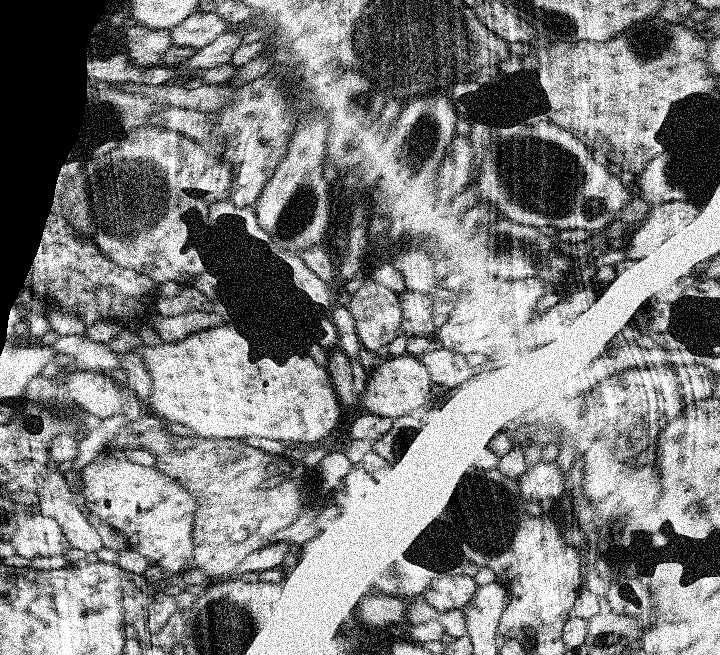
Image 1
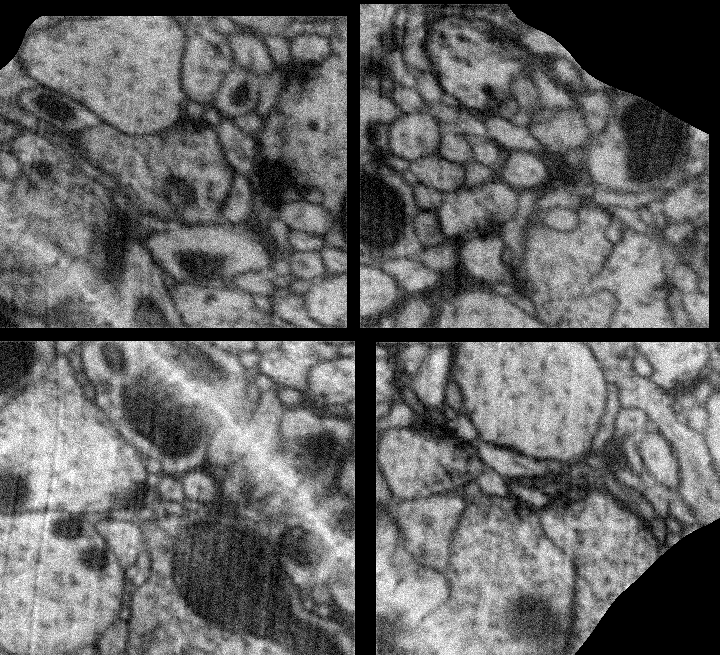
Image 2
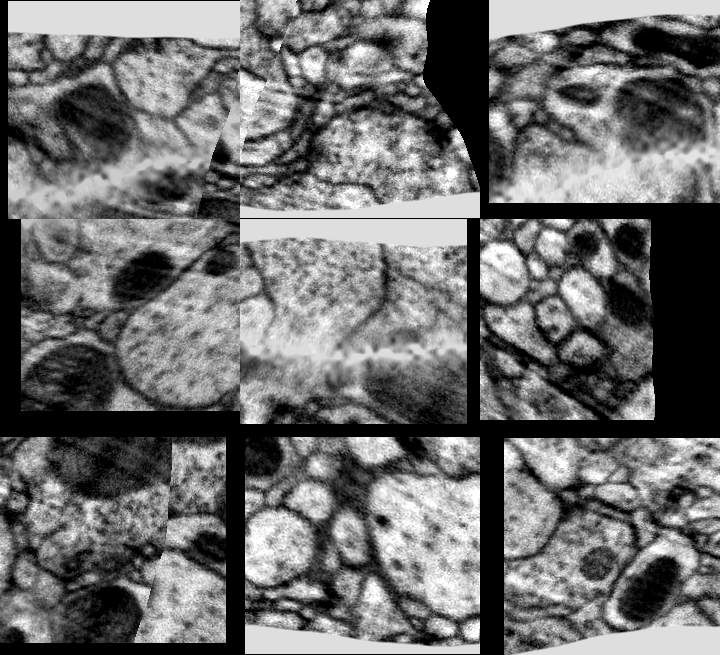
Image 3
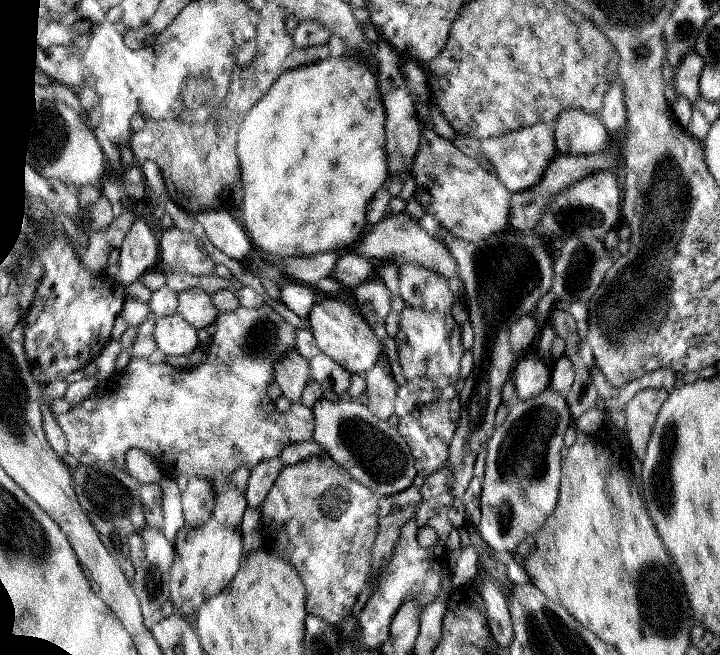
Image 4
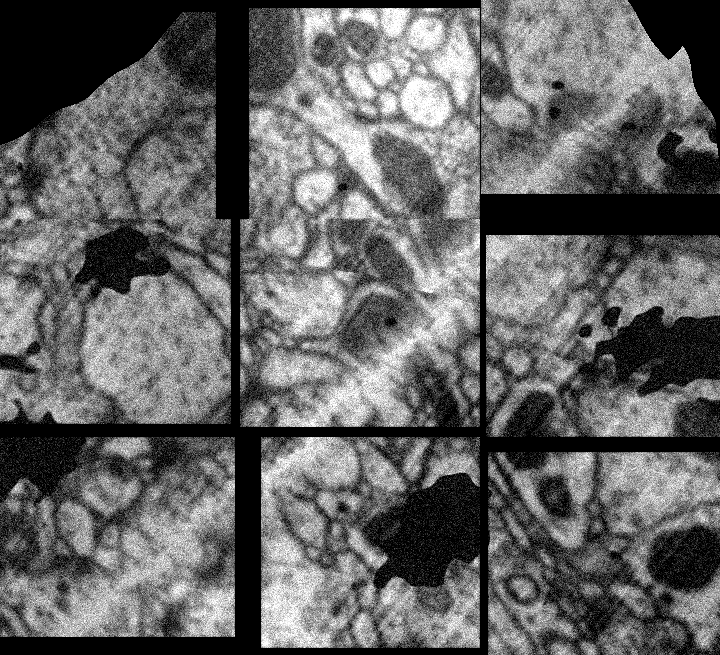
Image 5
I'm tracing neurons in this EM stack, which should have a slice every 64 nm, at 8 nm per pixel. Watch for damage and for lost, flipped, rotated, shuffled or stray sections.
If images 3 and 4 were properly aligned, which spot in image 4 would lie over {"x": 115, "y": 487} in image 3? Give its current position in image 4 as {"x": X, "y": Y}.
{"x": 670, "y": 298}

